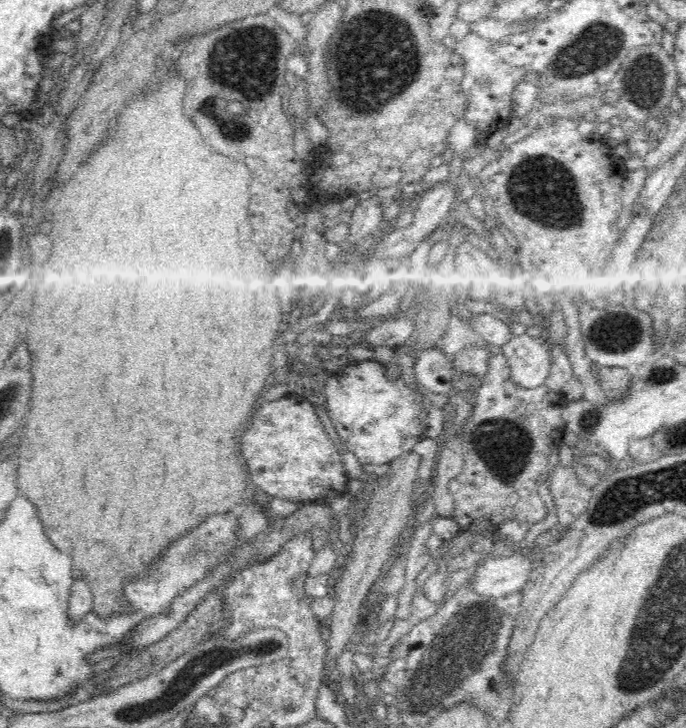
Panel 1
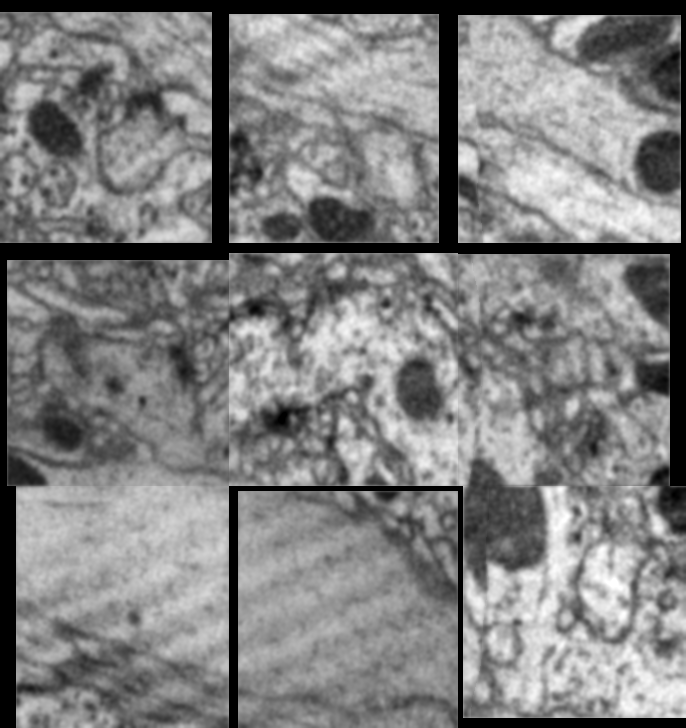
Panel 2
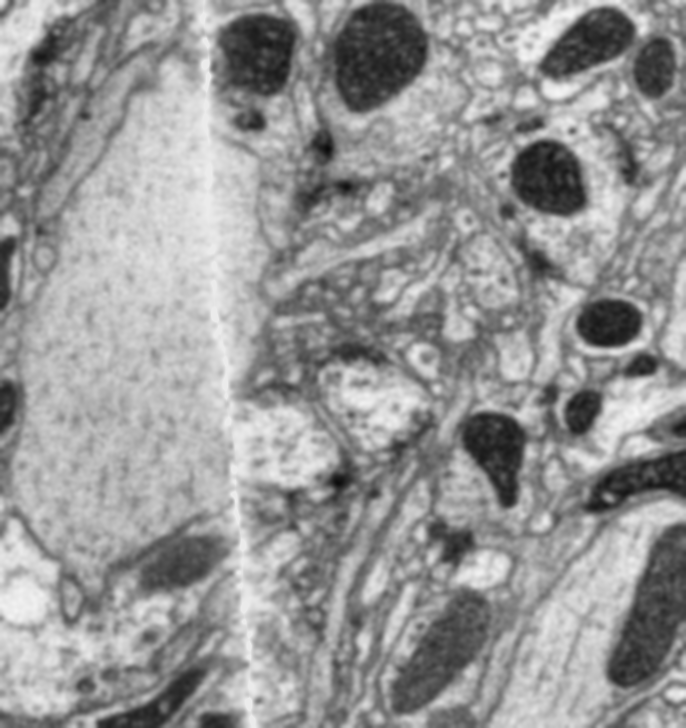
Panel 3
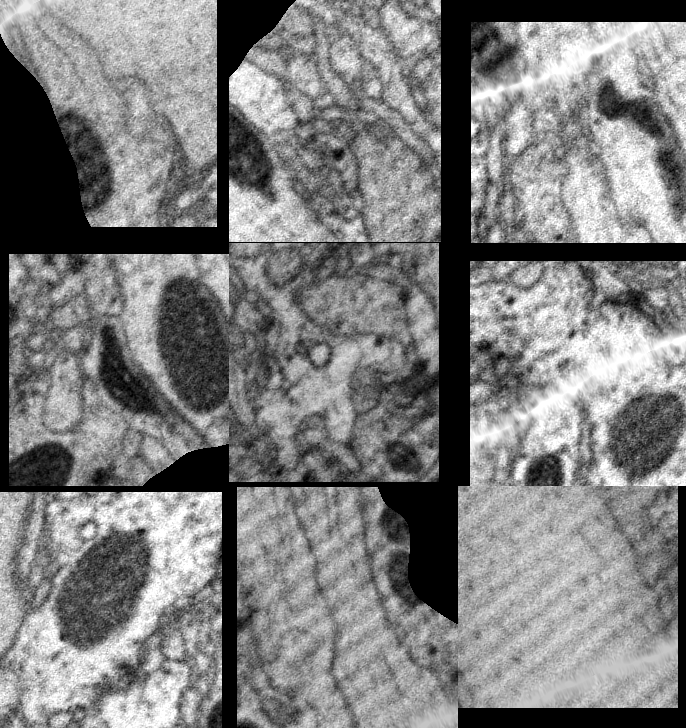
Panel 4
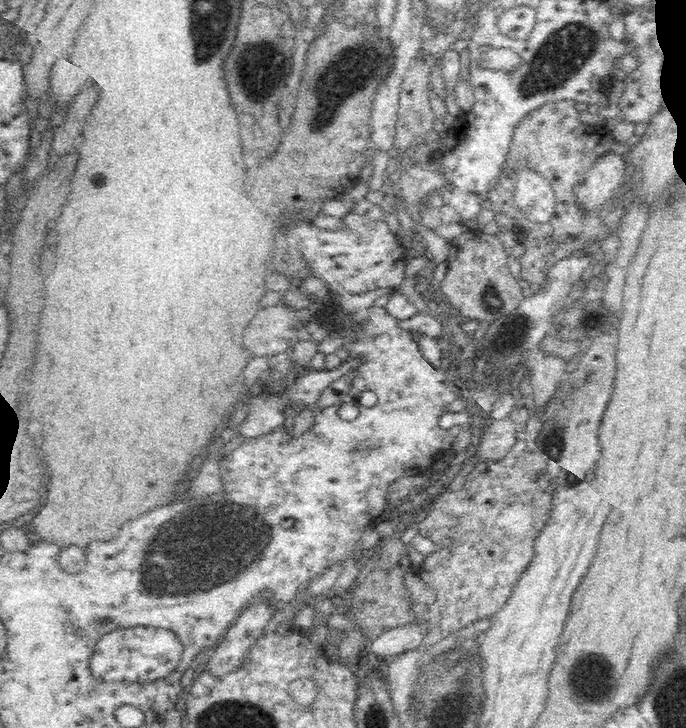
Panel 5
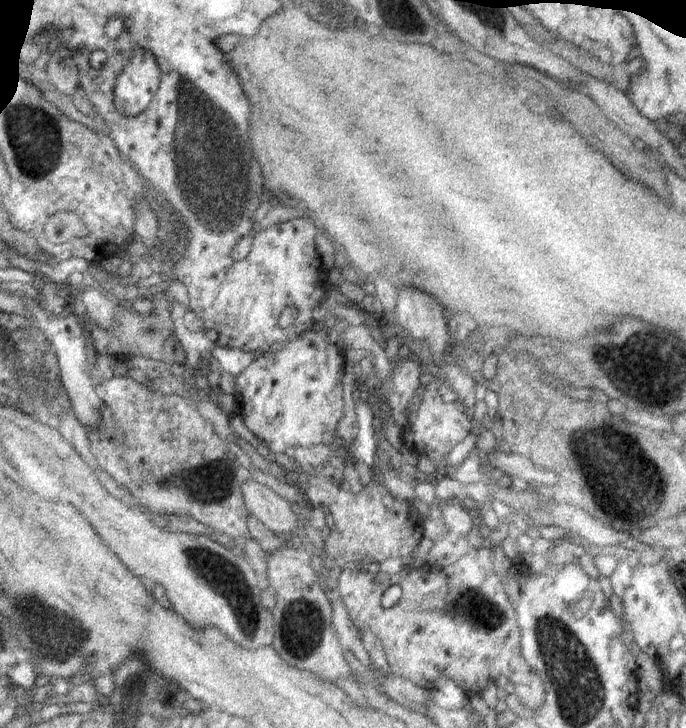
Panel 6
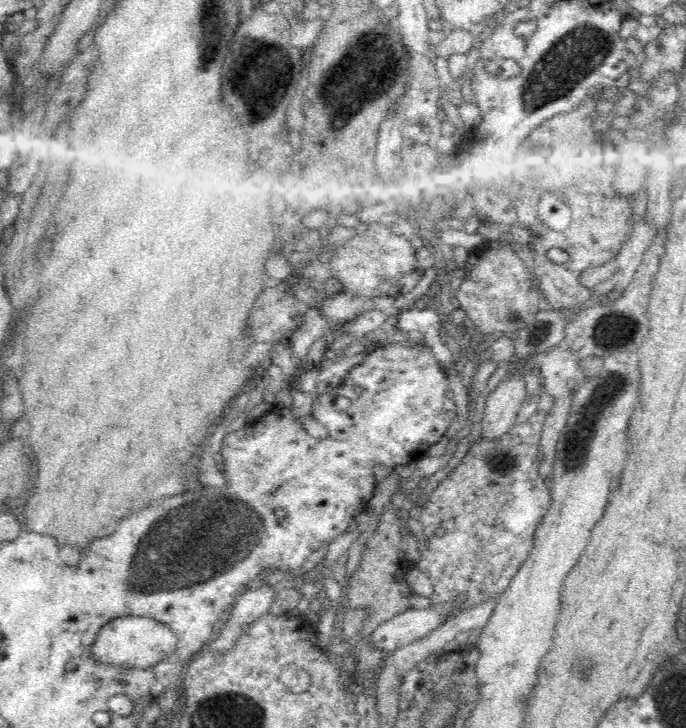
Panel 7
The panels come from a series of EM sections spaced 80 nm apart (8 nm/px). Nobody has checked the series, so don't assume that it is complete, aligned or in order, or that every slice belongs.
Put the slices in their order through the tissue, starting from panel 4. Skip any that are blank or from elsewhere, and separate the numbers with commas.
4, 2, 5, 7, 6, 3, 1

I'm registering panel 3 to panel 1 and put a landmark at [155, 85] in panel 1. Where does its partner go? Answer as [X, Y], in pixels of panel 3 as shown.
[163, 94]

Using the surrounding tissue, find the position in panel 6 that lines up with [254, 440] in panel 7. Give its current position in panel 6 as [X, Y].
[297, 251]

